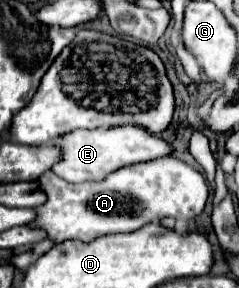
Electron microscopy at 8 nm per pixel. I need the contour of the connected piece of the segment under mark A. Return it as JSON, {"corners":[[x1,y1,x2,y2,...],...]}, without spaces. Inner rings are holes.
{"corners":[[176,157,130,165,128,169,110,173,104,181,76,183,76,187,56,173,44,173,38,181,44,185,48,201,44,207,36,209,38,219,30,225,46,229,48,237,56,243,66,239,92,241,92,237,106,233,132,233,148,221,162,217,174,217,175,231,185,233,189,231,189,221,204,211,210,193,204,175]]}

